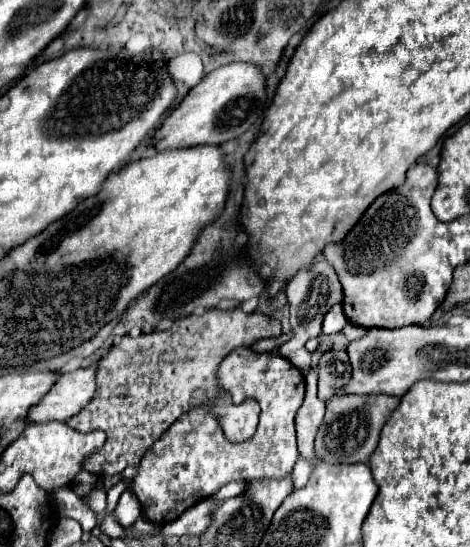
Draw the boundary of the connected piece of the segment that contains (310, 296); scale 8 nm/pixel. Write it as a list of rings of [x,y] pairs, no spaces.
[[[320,257],[308,269],[300,269],[292,277],[292,281],[286,287],[286,295],[288,295],[288,303],[290,303],[290,325],[294,329],[294,337],[278,347],[278,351],[280,351],[278,357],[288,357],[306,375],[310,371],[310,357],[312,355],[304,349],[304,343],[308,339],[320,335],[322,317],[328,313],[328,309],[332,305],[342,301],[342,287],[336,277],[336,271],[326,263],[324,257]]]

